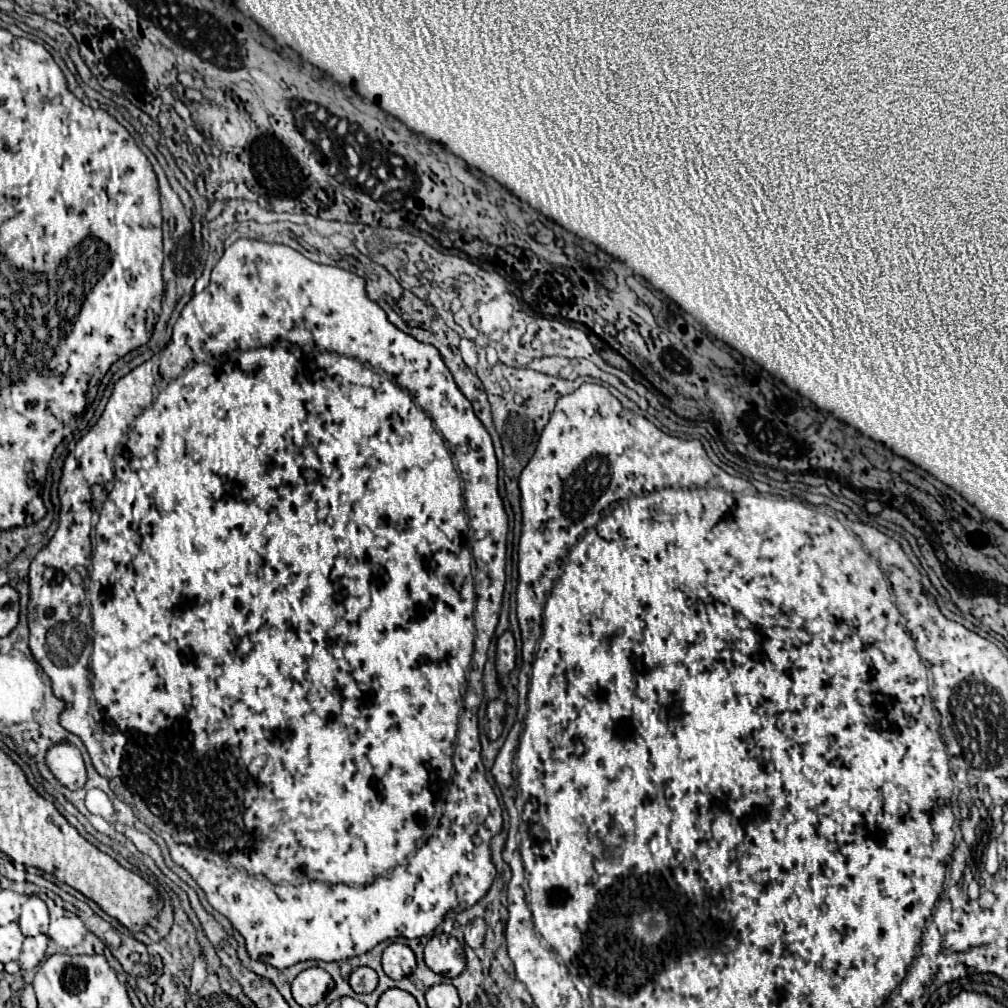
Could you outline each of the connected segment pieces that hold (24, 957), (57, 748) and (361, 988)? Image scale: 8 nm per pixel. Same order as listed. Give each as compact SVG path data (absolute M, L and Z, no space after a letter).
M38 934L34 938L26 938L22 954L18 958L20 968L30 970L30 968L38 966L46 954L46 944L48 944L48 936L44 936L44 934Z
M68 742L54 744L46 752L46 766L54 774L54 778L62 782L68 790L78 790L86 782L86 768L82 754L76 746Z
M356 968L350 976L350 986L358 994L368 994L378 986L378 976L372 968Z

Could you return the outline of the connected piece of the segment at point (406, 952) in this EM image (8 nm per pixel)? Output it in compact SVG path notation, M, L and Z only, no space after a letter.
M390 944L382 954L382 968L392 980L400 980L416 970L414 952L404 944Z

